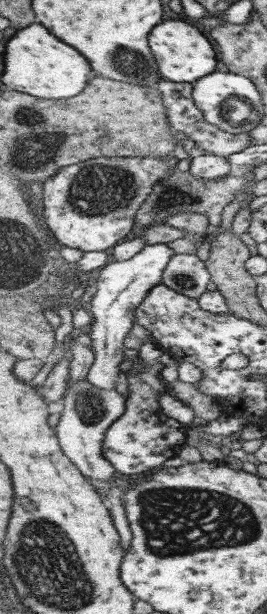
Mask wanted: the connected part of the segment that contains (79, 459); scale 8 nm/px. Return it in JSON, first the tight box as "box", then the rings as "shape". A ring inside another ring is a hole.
{"box":[56,378,126,482],"shape":[[[86,378],[82,382],[72,382],[67,385],[63,402],[60,424],[56,426],[56,430],[66,456],[87,477],[111,482],[117,470],[110,459],[103,454],[104,440],[106,440],[108,429],[126,412],[124,392],[121,389],[102,390]]]}

